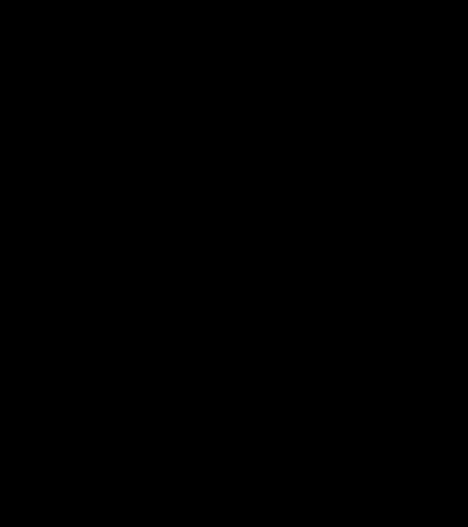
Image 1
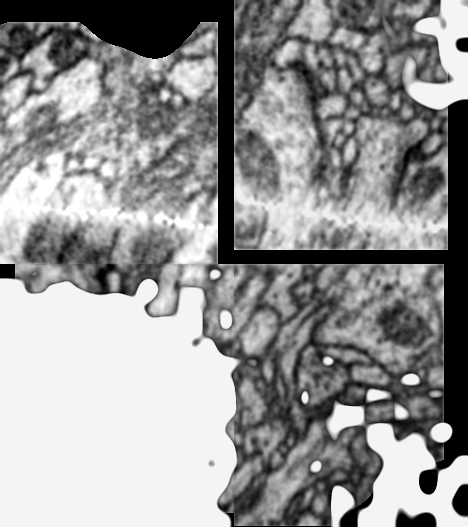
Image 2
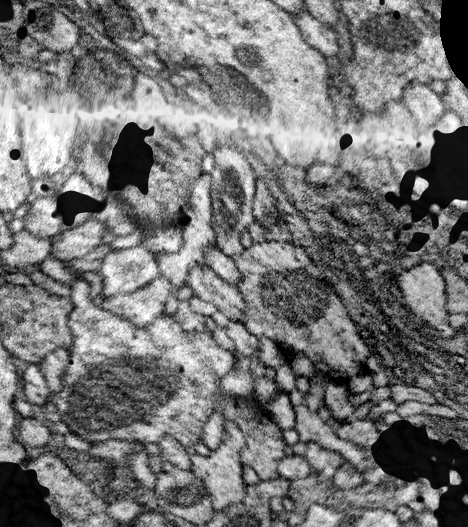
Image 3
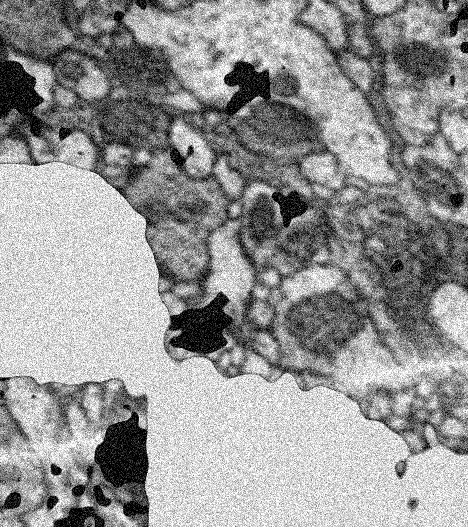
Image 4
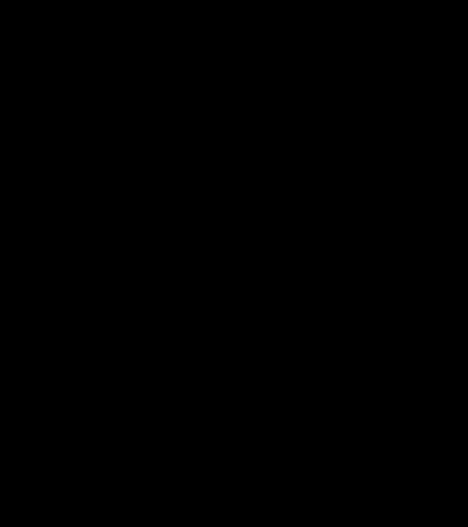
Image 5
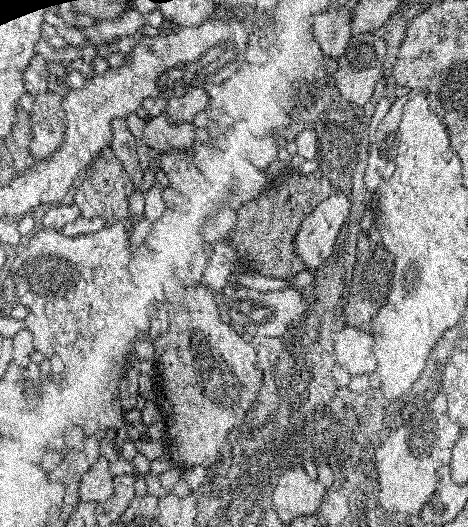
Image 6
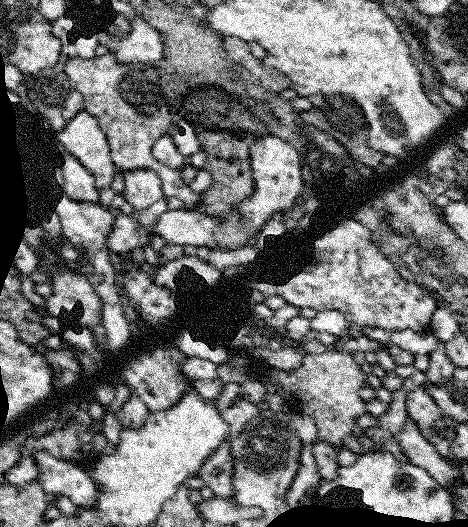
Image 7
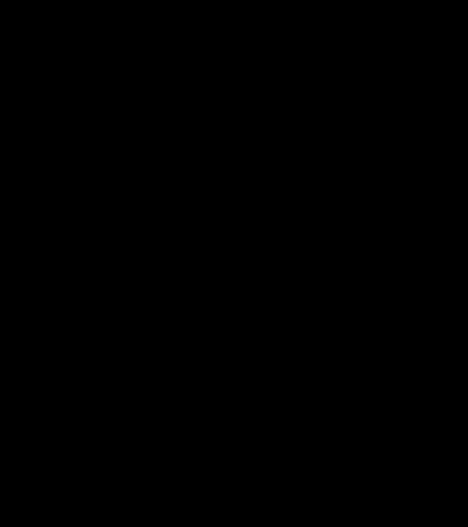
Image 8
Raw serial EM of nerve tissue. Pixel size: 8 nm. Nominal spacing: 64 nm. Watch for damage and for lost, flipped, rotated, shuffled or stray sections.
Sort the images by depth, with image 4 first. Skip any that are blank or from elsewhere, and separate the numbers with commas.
4, 3, 6, 2, 7

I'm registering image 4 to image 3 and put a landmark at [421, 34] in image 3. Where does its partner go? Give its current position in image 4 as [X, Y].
[444, 60]

